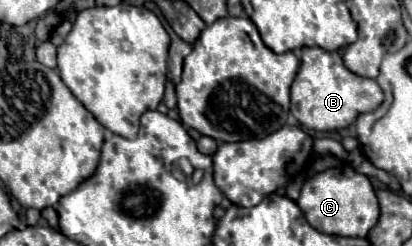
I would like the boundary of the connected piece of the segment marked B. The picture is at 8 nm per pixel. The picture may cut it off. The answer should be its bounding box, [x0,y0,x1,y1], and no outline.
[291,47,383,131]

